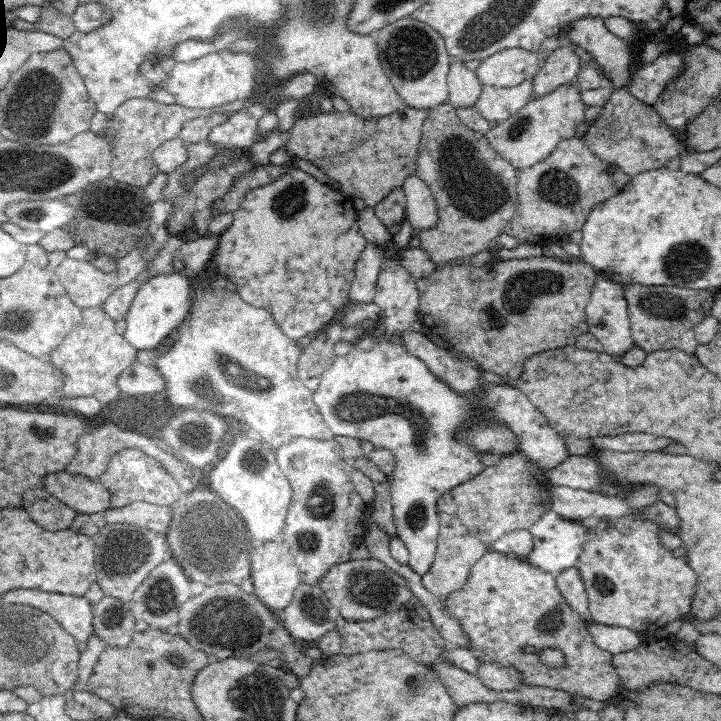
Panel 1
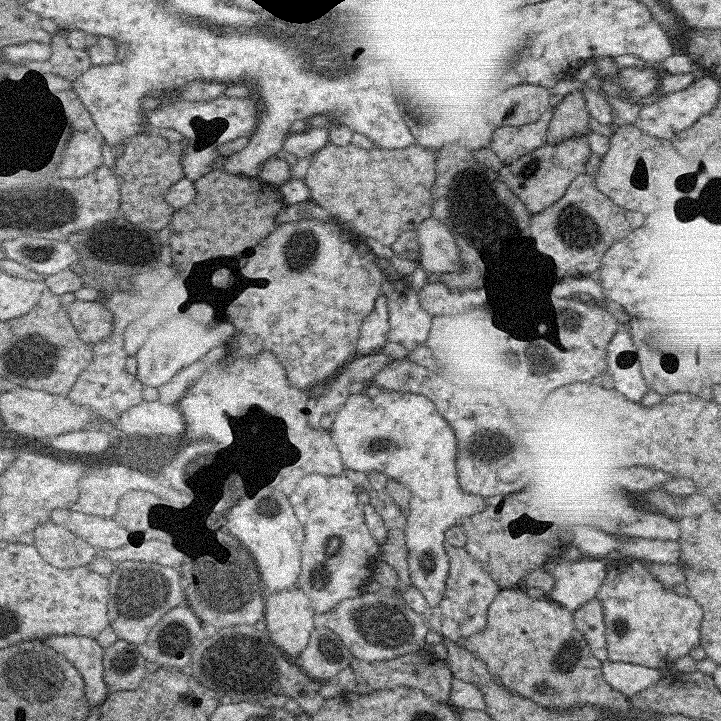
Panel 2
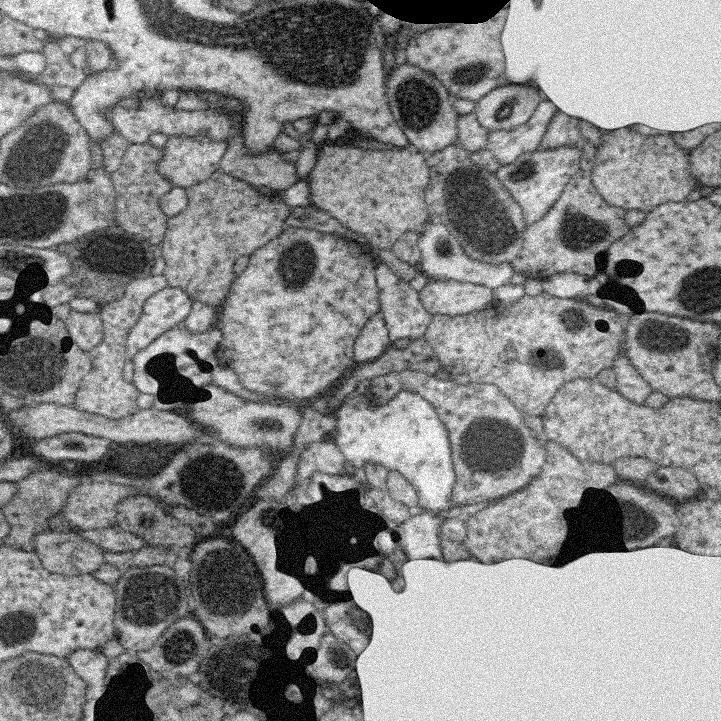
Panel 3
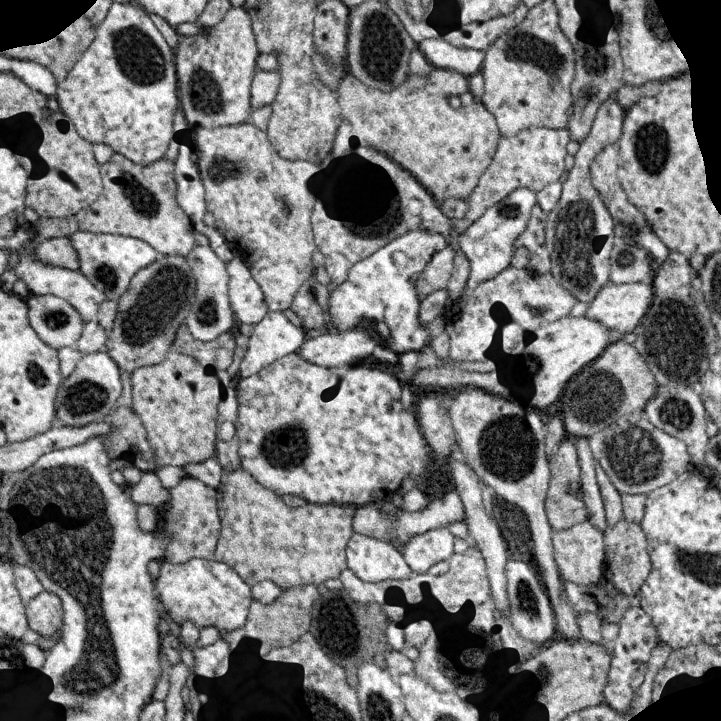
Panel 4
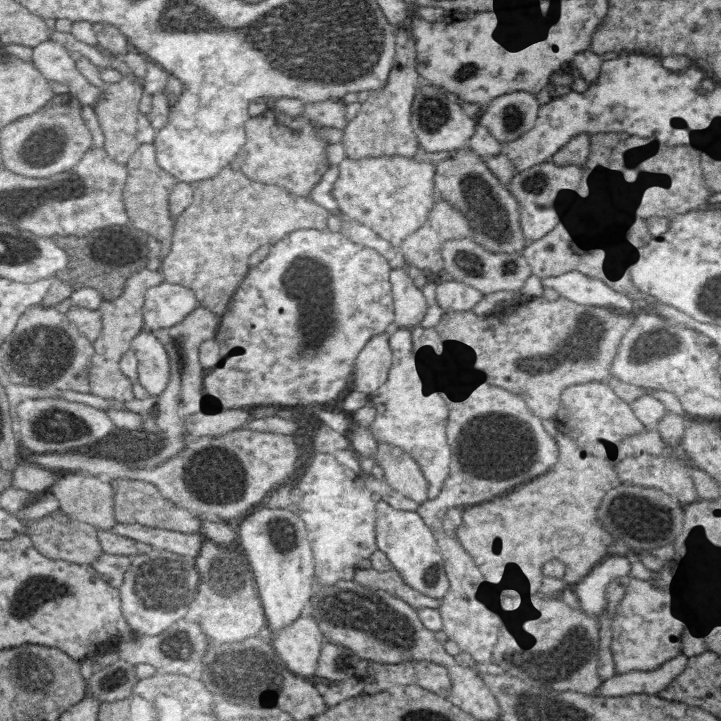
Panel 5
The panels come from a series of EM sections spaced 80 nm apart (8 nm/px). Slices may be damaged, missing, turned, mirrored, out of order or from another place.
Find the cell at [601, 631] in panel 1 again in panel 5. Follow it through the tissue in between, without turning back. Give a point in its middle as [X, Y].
[646, 683]

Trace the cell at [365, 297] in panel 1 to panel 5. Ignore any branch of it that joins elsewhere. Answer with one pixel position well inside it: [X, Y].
[372, 367]

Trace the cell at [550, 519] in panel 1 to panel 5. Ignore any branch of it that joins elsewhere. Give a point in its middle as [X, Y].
[592, 590]

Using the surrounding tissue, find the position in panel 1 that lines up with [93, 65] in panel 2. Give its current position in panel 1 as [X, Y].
[83, 26]

